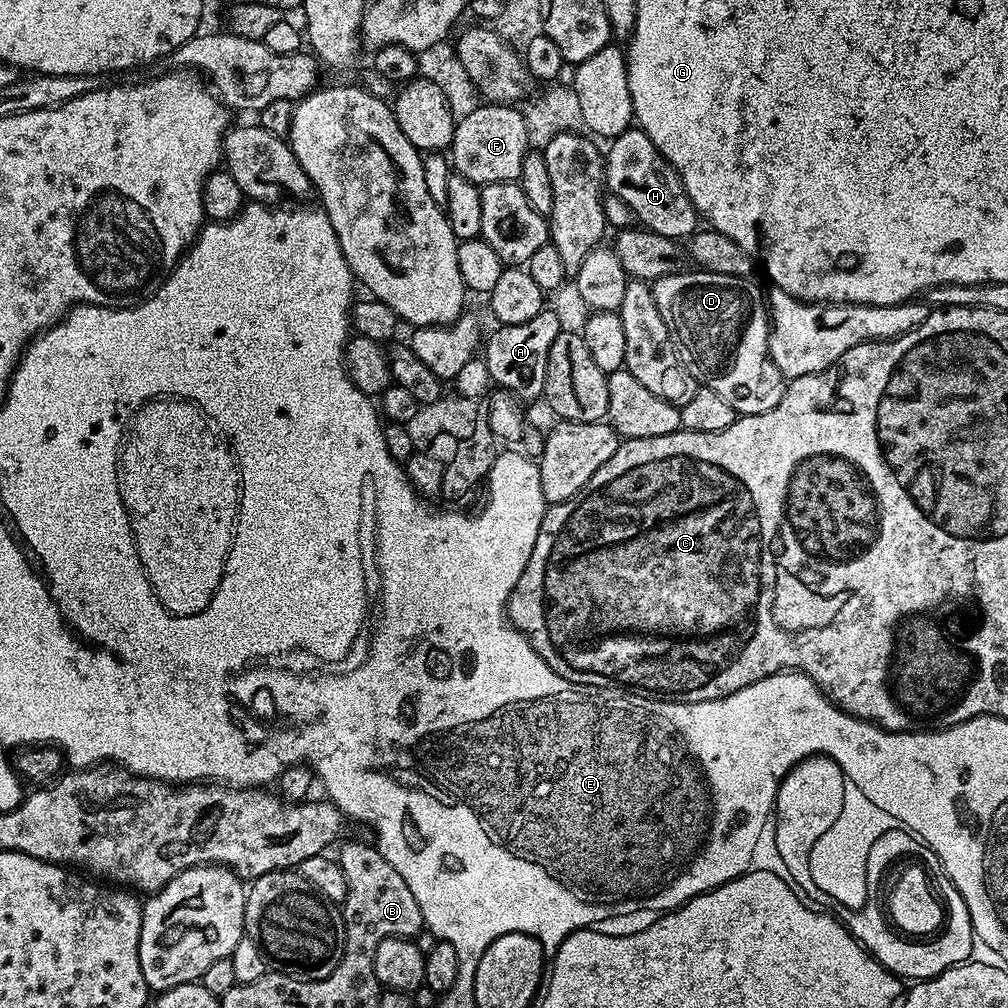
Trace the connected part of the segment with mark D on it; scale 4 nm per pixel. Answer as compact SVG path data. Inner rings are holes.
M681 270L658 278L652 284L658 314L670 330L680 361L690 370L697 385L714 390L734 406L740 416L766 414L782 402L786 377L776 369L768 357L768 310L765 297L751 283L751 279L730 274L714 274L703 270Z

